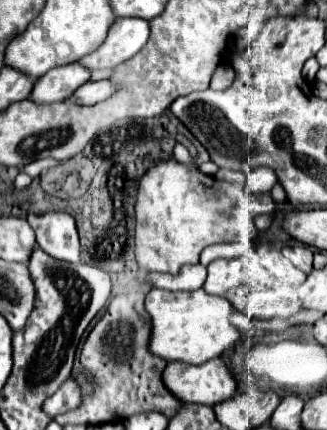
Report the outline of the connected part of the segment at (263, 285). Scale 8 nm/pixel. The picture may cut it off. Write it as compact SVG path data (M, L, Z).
M260 249L246 257L212 261L208 265L204 291L228 299L234 309L252 319L290 317L296 311L296 289L300 287L300 283L304 283L304 279L306 273L296 269L280 251Z

